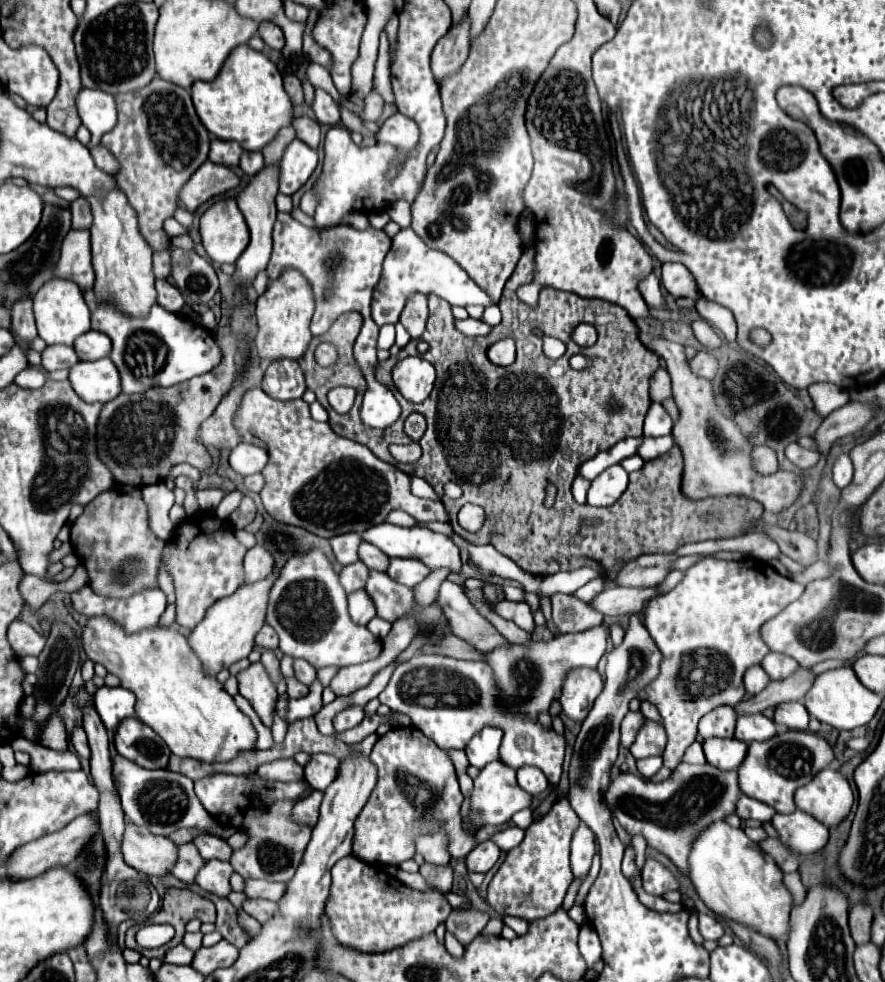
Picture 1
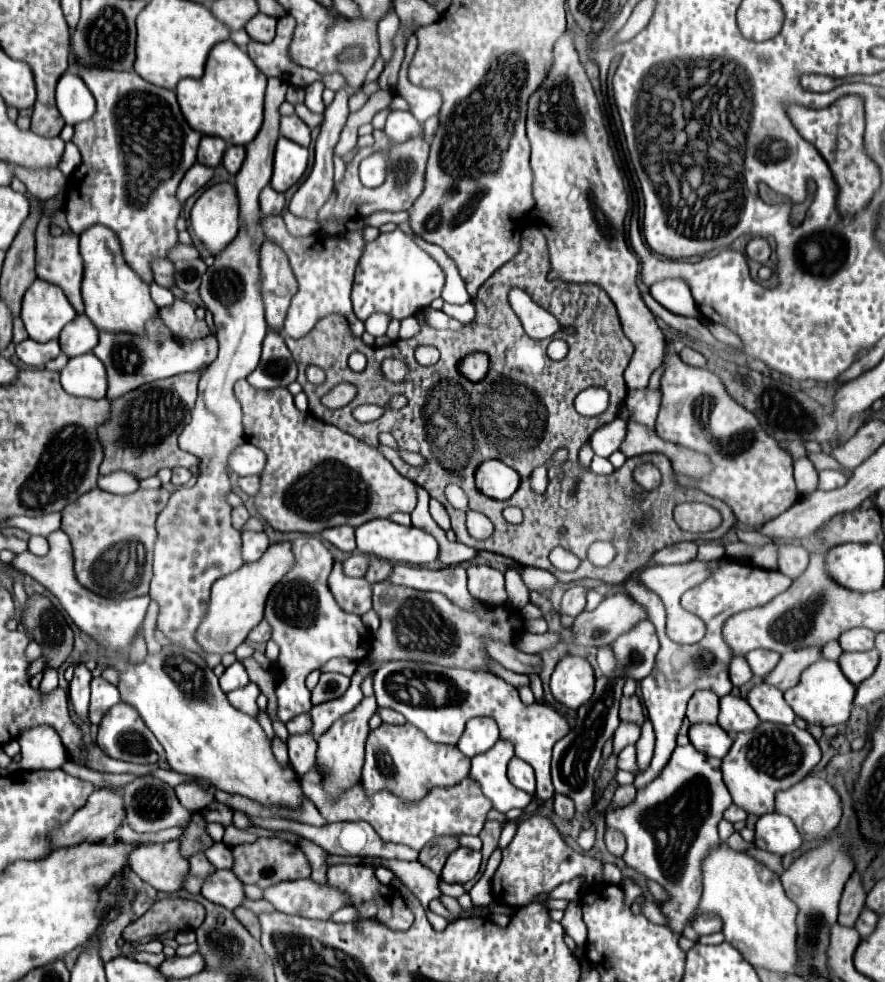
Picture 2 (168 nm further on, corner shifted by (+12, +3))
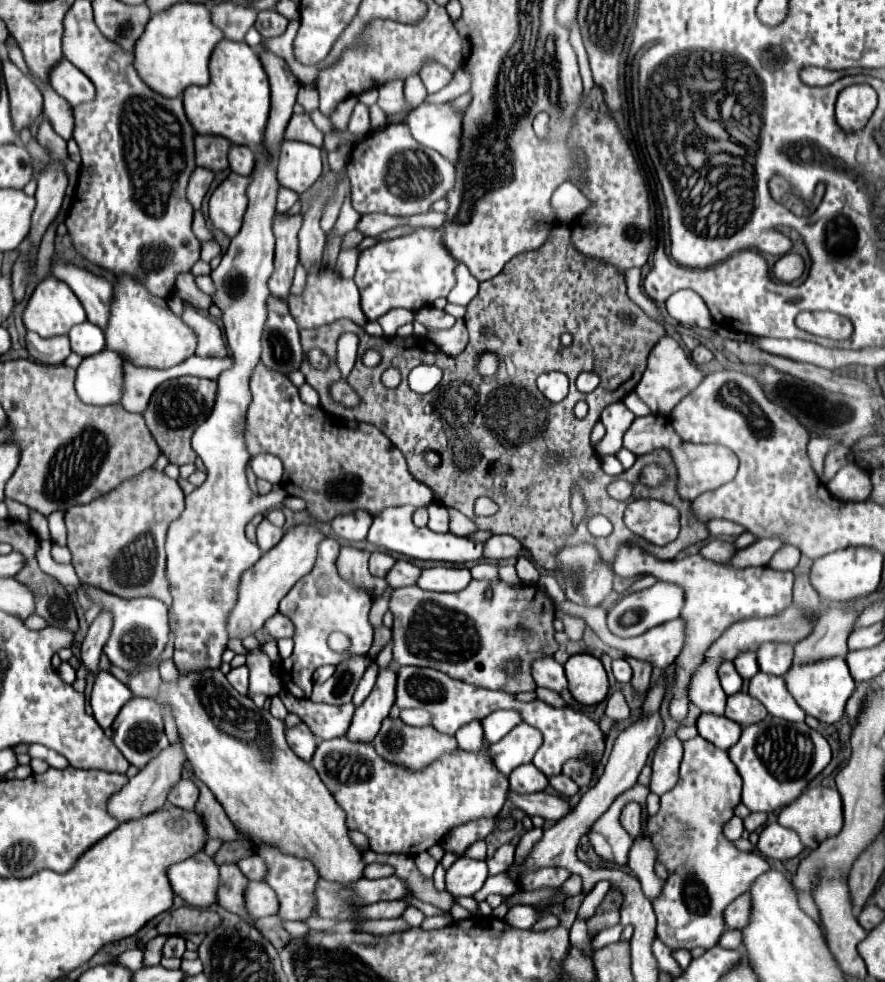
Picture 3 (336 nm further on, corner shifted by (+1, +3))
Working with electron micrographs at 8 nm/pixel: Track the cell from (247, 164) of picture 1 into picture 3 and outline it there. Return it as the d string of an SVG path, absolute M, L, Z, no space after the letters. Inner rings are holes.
M232 146L228 152L228 162L232 172L240 176L250 176L256 166L256 154L246 146Z

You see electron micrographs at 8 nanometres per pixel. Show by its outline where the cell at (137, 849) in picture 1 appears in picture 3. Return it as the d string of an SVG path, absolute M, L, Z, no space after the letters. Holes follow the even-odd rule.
M204 850L170 866L166 874L174 894L186 904L202 908L216 902L218 866Z

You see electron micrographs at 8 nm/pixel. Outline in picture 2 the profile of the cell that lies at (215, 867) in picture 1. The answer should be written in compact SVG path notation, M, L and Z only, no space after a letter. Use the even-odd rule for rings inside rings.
M217 870L211 874L211 878L205 880L201 894L227 910L239 908L245 900L243 882L231 870Z

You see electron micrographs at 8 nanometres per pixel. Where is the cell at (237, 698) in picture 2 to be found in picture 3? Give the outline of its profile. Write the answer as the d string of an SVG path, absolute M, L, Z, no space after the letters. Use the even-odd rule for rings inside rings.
M256 648L246 656L246 666L250 668L250 686L248 686L248 696L264 694L264 696L276 696L282 690L280 678L272 672L272 662L268 656Z

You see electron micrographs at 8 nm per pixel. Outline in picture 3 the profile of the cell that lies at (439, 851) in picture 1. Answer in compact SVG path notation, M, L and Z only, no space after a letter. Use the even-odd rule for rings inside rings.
M334 738L318 744L312 762L338 806L346 812L346 826L364 832L374 852L426 852L452 828L482 818L484 810L496 806L498 816L506 802L508 780L486 754L458 750L452 756L442 756L422 772L410 772L384 762L376 756L372 744Z

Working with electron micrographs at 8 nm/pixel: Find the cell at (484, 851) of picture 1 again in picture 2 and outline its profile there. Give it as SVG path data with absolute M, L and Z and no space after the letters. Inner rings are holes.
M457 848L447 858L441 870L441 880L449 884L465 884L475 878L475 874L479 872L479 866L481 866L481 852Z

